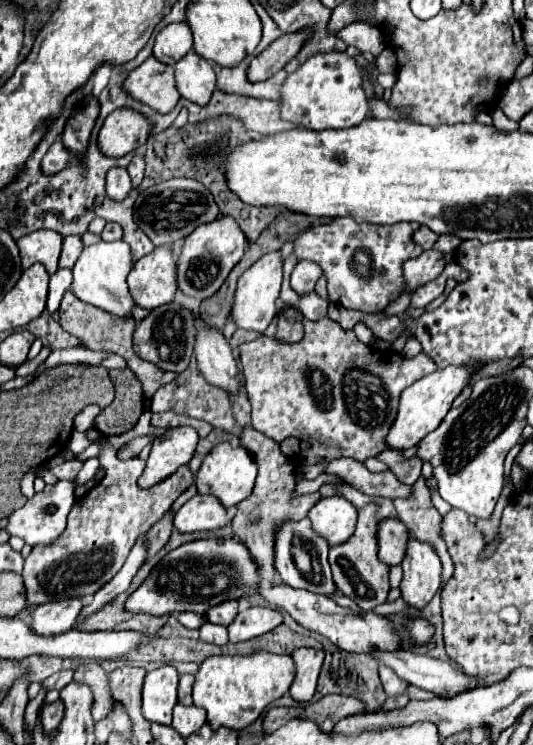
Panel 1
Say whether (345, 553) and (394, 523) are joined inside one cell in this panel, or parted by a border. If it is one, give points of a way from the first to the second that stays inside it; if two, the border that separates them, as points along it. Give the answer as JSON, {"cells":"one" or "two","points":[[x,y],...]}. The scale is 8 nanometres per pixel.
{"cells":"two","points":[[381,521],[379,523],[377,531],[377,539],[379,544],[378,558],[384,564],[387,564],[390,567]]}

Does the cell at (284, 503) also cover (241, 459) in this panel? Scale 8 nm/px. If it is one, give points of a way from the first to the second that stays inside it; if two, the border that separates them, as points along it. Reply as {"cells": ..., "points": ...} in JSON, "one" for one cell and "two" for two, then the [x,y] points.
{"cells":"two","points":[[237,506],[252,493],[258,473],[257,464],[252,454],[242,445],[238,444]]}

